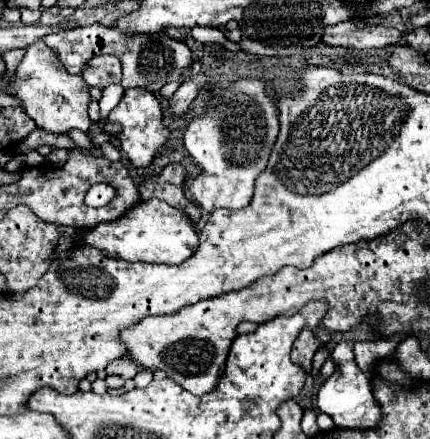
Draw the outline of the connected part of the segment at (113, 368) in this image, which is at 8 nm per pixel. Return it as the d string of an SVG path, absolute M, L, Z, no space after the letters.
M127 357L115 359L115 361L109 363L107 369L105 369L107 375L119 375L119 377L123 377L123 379L133 379L133 377L137 375L137 371L139 371L139 367L137 367L135 363L131 363Z

